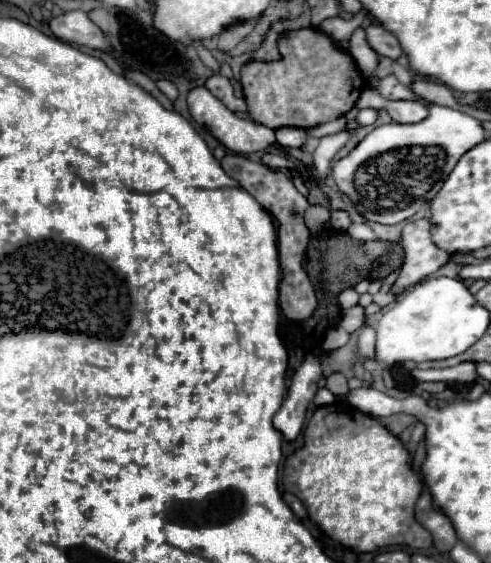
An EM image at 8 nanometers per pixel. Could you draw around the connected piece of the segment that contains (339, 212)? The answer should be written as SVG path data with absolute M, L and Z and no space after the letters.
M331 207L331 225L333 225L335 231L345 233L349 229L349 225L351 225L351 219L343 209L333 209Z

